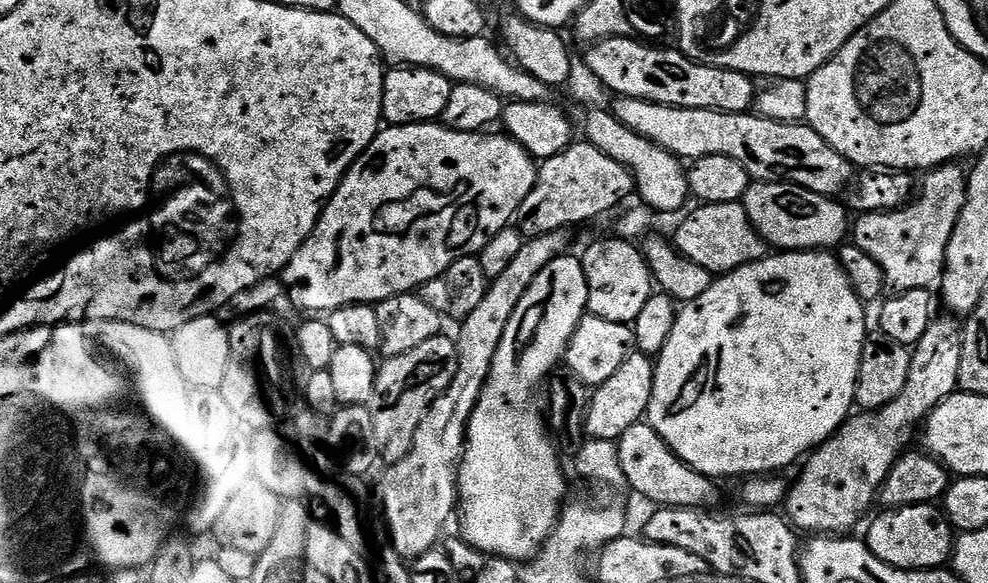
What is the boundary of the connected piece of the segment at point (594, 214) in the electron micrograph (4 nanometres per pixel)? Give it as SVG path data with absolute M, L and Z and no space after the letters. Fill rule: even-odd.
M573 142L566 151L551 156L539 165L536 185L522 202L519 215L524 216L523 227L532 234L563 232L572 230L575 224L584 224L587 220L596 220L616 208L628 195L637 191L637 177L627 165L615 160L598 146L587 142Z

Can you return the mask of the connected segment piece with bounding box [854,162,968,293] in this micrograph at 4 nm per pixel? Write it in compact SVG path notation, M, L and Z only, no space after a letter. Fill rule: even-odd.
M959 163L941 164L931 169L924 180L924 192L903 208L893 208L891 212L865 212L855 221L854 232L861 236L862 246L884 268L884 276L889 285L896 287L897 293L932 288L943 277L948 263L950 238L956 229L958 218L968 201L968 177Z

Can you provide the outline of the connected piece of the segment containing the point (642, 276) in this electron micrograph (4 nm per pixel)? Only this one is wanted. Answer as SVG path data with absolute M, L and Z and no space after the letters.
M600 240L593 246L596 261L590 264L588 307L591 315L631 325L646 310L654 294L652 271L643 251L631 240Z

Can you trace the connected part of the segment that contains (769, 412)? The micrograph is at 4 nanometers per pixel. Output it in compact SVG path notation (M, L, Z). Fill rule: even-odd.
M828 250L768 254L762 260L713 279L710 290L706 290L700 300L689 300L683 305L666 346L658 354L656 390L652 395L652 405L648 407L647 419L656 425L659 432L663 432L667 443L688 465L703 476L771 476L783 473L783 468L788 468L791 464L799 465L821 444L831 440L848 423L857 407L856 391L860 386L860 368L864 362L864 349L870 340L868 316L864 313L864 307L865 301L856 292L846 268Z

